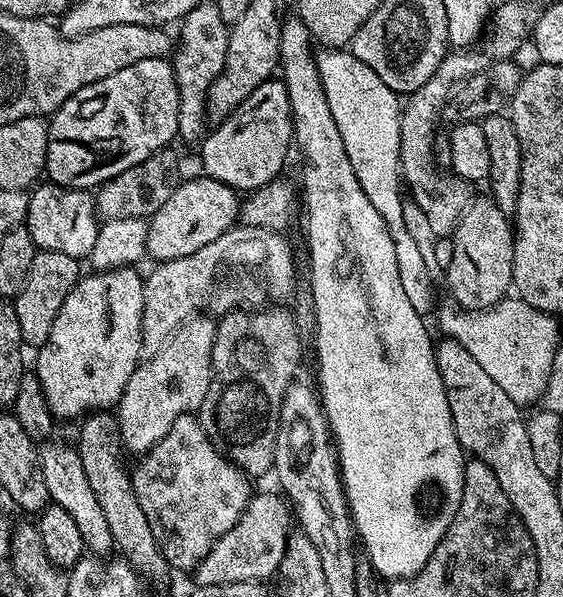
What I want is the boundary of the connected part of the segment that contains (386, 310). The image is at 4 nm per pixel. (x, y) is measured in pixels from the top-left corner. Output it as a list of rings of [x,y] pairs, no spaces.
[[[293,16],[282,25],[280,36],[280,63],[279,72],[281,81],[287,88],[288,100],[291,101],[294,143],[301,150],[303,158],[303,184],[301,183],[301,198],[303,210],[307,212],[305,222],[305,238],[309,241],[309,283],[308,289],[314,296],[315,316],[317,317],[317,334],[315,349],[317,348],[317,382],[321,406],[325,410],[325,418],[329,421],[329,433],[332,437],[337,455],[337,464],[341,468],[341,482],[345,485],[345,498],[349,502],[349,517],[353,520],[356,537],[365,545],[365,554],[372,573],[382,574],[385,580],[395,578],[410,578],[415,576],[431,560],[431,552],[443,540],[451,520],[455,520],[455,512],[459,512],[459,500],[463,500],[463,472],[467,461],[466,451],[461,449],[459,440],[455,436],[455,424],[451,420],[451,408],[447,408],[447,392],[443,392],[443,380],[439,376],[437,367],[437,351],[435,338],[429,335],[425,327],[426,319],[419,312],[415,312],[410,300],[403,292],[399,281],[398,265],[395,258],[395,244],[392,242],[391,232],[387,224],[371,206],[369,198],[365,196],[357,176],[353,172],[351,162],[347,156],[341,133],[337,129],[335,119],[331,115],[329,102],[320,80],[317,68],[316,53],[309,29],[302,24],[301,19]]]

